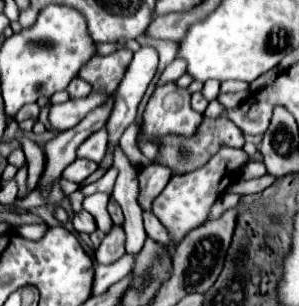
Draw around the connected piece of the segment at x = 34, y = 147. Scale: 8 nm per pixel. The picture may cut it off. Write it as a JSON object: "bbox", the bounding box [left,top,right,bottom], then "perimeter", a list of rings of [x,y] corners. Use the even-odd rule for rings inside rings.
{"bbox":[20,138,44,190],"perimeter":[[[20,138],[20,144],[22,144],[22,150],[28,160],[28,186],[30,186],[30,190],[34,190],[34,186],[38,184],[40,172],[44,170],[44,152],[36,142],[32,142],[28,138]]]}

